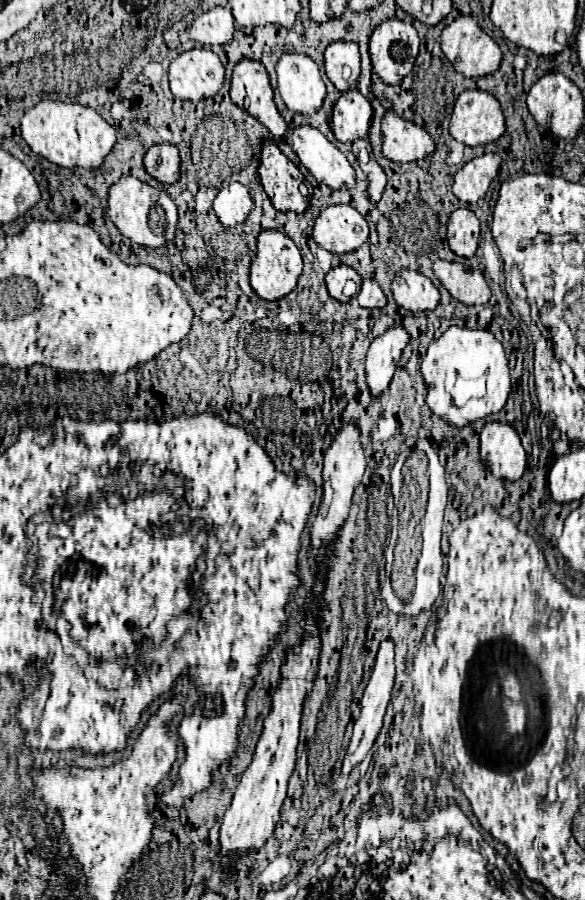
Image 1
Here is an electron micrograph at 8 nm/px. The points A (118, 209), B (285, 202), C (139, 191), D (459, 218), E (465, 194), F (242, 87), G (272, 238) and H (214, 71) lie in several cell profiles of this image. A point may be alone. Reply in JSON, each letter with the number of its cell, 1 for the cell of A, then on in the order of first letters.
{"A":1,"B":2,"C":1,"D":3,"E":4,"F":5,"G":6,"H":7}

